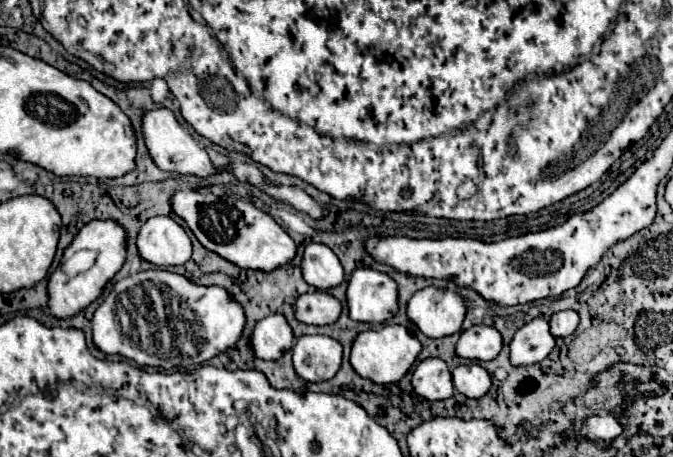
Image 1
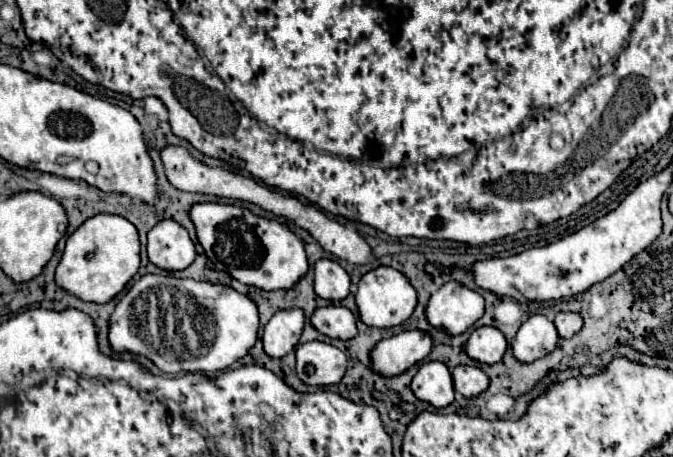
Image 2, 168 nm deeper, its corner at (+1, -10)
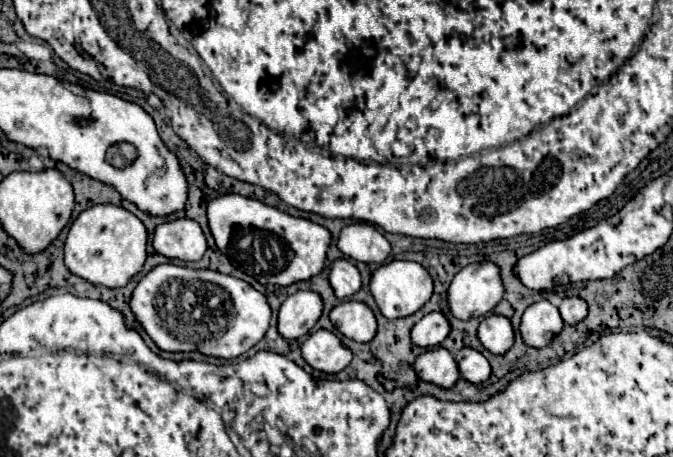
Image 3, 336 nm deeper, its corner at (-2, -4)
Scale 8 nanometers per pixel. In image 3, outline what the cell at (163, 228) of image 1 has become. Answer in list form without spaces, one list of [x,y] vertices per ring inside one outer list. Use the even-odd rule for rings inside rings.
[[[178,218],[160,224],[156,228],[152,246],[158,254],[184,262],[200,260],[208,248],[200,224],[188,218]]]

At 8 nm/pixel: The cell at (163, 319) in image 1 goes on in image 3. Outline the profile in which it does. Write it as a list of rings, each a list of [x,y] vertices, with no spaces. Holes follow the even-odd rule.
[[[160,264],[150,270],[138,282],[130,308],[158,348],[166,352],[198,350],[216,358],[236,358],[248,352],[264,338],[272,316],[266,296],[248,282],[214,270],[192,270],[176,264]]]

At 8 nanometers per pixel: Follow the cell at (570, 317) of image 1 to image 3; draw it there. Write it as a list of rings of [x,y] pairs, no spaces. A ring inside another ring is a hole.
[[[572,296],[572,298],[564,298],[562,304],[560,304],[560,314],[562,314],[562,320],[566,324],[578,324],[580,320],[586,318],[588,314],[588,304],[586,300],[578,298],[578,296]]]

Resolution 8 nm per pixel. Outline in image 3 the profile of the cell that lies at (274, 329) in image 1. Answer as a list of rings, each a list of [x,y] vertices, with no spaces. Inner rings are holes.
[[[298,290],[290,294],[278,312],[278,332],[284,338],[300,338],[318,322],[322,310],[324,302],[320,294],[312,290]]]

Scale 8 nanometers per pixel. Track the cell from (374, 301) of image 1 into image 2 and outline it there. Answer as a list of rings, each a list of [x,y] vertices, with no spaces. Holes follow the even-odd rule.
[[[379,266],[379,268],[367,272],[359,280],[355,304],[359,310],[361,322],[365,322],[367,326],[393,328],[393,326],[399,326],[401,322],[405,322],[413,314],[413,310],[417,306],[417,292],[401,272],[387,268],[387,266]]]

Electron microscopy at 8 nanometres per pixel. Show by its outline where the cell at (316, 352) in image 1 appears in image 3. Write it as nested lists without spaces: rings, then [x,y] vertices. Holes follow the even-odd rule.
[[[330,330],[310,334],[310,338],[302,344],[302,356],[314,370],[322,370],[326,374],[344,370],[352,360],[352,352]]]

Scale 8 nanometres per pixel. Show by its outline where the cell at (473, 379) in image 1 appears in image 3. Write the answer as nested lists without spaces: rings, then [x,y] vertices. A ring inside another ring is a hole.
[[[462,348],[456,354],[456,362],[460,368],[460,376],[472,384],[484,382],[490,376],[488,360],[474,348]]]

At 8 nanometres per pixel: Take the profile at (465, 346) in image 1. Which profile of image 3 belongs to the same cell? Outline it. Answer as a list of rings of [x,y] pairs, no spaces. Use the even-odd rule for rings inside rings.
[[[492,314],[480,322],[478,338],[492,354],[504,354],[514,344],[514,328],[506,316]]]

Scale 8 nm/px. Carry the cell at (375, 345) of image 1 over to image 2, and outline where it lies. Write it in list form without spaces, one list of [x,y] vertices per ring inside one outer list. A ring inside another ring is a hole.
[[[405,330],[383,338],[369,354],[369,368],[375,374],[393,378],[403,374],[431,352],[431,338],[421,330]]]

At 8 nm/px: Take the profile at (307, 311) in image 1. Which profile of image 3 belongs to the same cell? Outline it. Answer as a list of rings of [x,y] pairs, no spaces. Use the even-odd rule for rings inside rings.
[[[348,300],[338,304],[330,312],[332,324],[342,332],[346,338],[356,340],[356,342],[370,342],[376,336],[376,316],[370,306],[364,302]]]

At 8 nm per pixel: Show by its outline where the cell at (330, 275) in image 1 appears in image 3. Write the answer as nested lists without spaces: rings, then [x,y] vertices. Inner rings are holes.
[[[336,260],[332,264],[332,270],[330,270],[330,284],[336,292],[336,296],[342,300],[342,298],[348,298],[352,294],[356,294],[362,286],[362,276],[358,272],[358,268],[350,262],[350,260]]]

